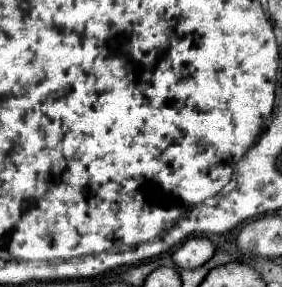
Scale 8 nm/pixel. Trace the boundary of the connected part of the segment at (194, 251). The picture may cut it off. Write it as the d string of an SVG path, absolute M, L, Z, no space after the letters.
M193 237L173 253L173 261L179 269L197 269L203 263L207 263L213 257L213 253L215 247L207 237Z

